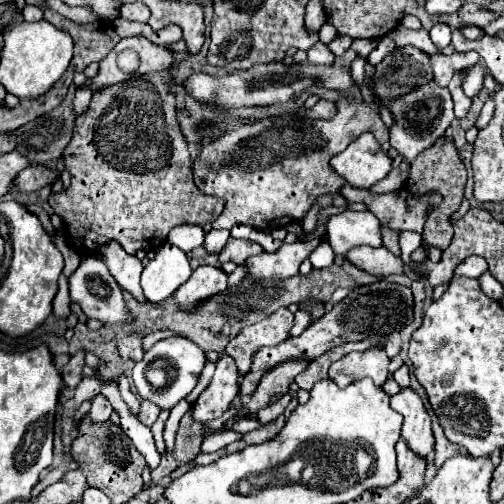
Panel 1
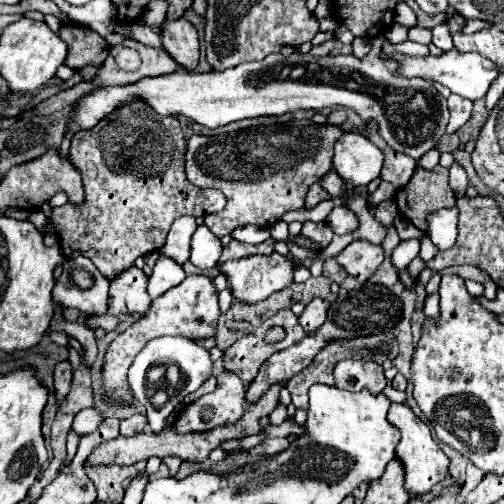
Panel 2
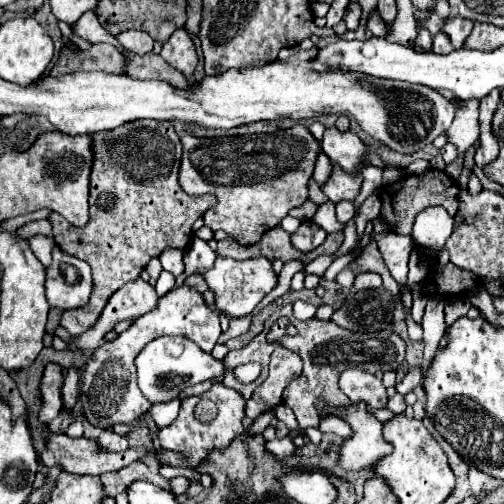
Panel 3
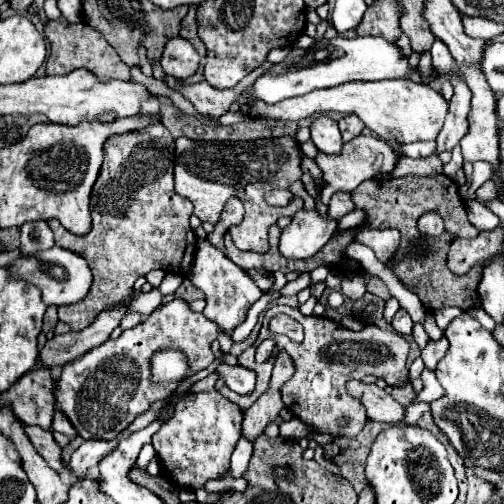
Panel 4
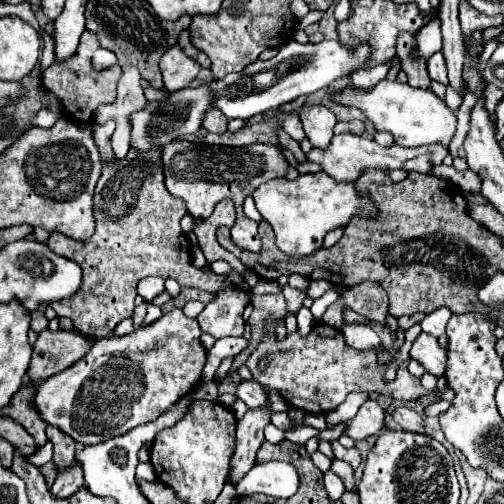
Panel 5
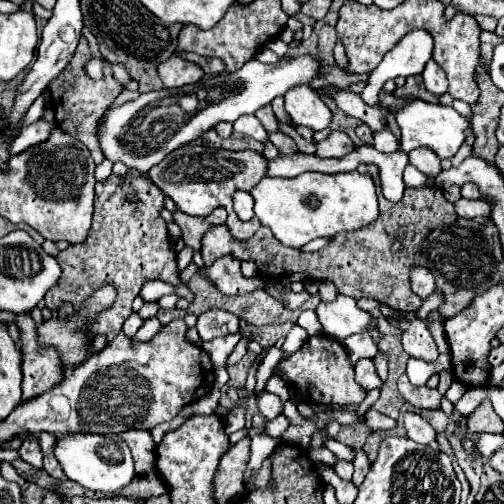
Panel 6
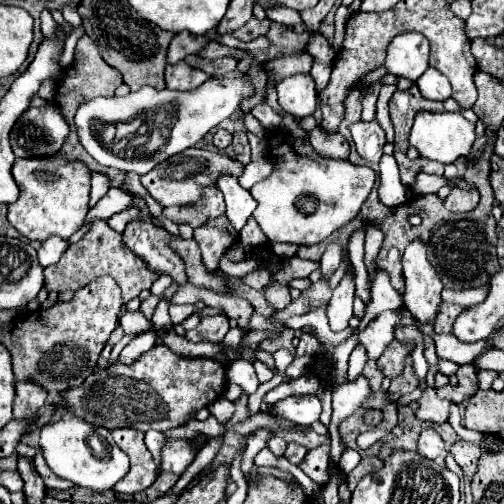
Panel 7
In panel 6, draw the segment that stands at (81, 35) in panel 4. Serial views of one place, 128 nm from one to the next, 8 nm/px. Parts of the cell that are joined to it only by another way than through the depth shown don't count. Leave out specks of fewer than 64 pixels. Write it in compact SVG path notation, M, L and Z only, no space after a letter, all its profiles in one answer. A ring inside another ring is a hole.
M80 38L80 44L74 52L74 58L68 62L68 68L64 68L64 72L56 80L52 80L48 88L50 88L52 104L54 104L54 118L56 118L56 124L60 126L60 130L64 130L72 138L80 140L90 150L94 162L100 164L104 160L104 156L98 148L98 138L96 138L98 120L102 118L104 108L108 108L108 104L112 104L116 100L116 96L122 92L122 86L112 76L112 68L108 64L104 66L104 76L100 80L92 80L86 72L86 64L90 58L92 58L92 52L88 48L88 42L84 38Z

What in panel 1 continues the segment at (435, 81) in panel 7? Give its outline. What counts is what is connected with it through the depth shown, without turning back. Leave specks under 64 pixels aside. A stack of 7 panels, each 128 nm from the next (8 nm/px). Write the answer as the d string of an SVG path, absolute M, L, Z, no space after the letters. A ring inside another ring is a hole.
M434 24L430 30L432 42L436 48L446 48L450 44L450 26L446 24Z

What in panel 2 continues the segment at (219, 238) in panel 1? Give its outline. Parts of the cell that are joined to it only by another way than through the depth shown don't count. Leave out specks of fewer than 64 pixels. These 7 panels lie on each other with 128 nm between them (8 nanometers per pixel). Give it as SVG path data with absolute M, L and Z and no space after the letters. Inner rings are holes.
M198 226L190 242L190 262L196 268L208 272L218 264L220 252L222 252L220 240L206 226Z

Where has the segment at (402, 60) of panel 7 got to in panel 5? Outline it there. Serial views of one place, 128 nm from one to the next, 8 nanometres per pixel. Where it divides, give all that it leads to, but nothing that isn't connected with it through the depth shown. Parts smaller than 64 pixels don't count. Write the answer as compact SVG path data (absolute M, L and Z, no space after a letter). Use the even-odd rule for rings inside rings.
M434 18L430 20L418 34L416 34L416 42L414 42L414 50L412 56L414 58L422 58L428 60L432 54L442 50L442 34L440 34L440 20ZM392 60L382 62L378 66L374 66L374 68L364 70L364 72L352 72L350 80L352 80L352 84L356 88L364 88L364 92L368 92L368 88L374 88L380 80L386 78L386 74L388 74L390 68L392 68Z

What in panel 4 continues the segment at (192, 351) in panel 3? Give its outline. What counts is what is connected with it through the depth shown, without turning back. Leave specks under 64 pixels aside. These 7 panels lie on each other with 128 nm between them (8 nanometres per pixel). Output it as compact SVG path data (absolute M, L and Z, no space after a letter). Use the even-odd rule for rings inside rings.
M166 350L152 358L152 380L156 382L178 382L188 374L188 362L182 352ZM220 364L218 366L218 374L226 380L226 386L238 394L250 394L254 390L256 384L256 376L252 370L244 368L244 366L228 366L228 364Z

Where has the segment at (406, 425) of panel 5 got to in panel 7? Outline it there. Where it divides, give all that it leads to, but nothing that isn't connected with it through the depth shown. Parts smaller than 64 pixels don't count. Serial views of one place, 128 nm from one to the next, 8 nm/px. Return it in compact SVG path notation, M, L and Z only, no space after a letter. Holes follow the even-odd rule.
M424 430L418 440L418 450L428 460L438 460L448 456L448 446L442 442L442 438L434 430Z

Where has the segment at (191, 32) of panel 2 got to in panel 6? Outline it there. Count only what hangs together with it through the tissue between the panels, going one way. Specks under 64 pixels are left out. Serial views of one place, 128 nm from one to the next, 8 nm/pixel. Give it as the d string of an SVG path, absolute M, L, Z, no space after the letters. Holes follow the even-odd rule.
M174 54L166 62L162 62L158 66L158 72L164 82L164 88L180 88L186 84L196 84L204 76L200 66L196 66L188 60L182 60L178 54Z

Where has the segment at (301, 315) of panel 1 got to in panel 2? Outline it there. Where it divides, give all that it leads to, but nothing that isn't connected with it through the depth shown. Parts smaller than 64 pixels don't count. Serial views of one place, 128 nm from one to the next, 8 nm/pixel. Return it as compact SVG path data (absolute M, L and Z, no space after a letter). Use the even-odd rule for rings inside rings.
M314 298L314 300L306 306L306 310L302 312L302 316L298 318L300 324L302 324L302 328L304 328L306 332L314 332L316 328L320 328L320 326L324 324L324 320L326 320L328 308L330 308L330 302L322 300L322 298Z

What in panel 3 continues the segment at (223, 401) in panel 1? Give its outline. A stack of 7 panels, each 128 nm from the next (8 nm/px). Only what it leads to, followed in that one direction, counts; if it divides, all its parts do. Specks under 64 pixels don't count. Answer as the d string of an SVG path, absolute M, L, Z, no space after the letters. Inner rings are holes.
M214 382L214 386L208 392L182 400L178 418L168 428L162 428L158 432L160 446L164 450L182 454L186 458L188 466L196 468L198 464L202 464L206 460L206 456L212 450L228 448L228 444L236 436L242 436L246 432L244 430L244 404L246 404L246 400L238 392L232 392L232 388L226 388L220 382ZM200 408L214 408L214 410L210 414L208 410L200 410Z

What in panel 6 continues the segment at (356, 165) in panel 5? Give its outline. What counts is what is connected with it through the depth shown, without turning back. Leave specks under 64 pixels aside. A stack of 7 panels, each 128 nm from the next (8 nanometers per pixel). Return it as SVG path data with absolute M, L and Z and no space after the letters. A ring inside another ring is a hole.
M330 132L328 138L316 144L318 158L342 158L354 150L354 142L344 132ZM416 148L408 156L410 156L410 164L416 166L426 176L436 178L440 174L440 158L434 152L430 152L428 148Z

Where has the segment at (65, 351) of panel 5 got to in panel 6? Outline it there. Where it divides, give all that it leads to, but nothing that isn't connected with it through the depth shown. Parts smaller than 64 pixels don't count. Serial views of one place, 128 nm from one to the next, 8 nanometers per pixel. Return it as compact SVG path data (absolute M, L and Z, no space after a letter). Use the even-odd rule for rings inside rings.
M16 314L16 326L22 342L22 402L32 400L54 388L64 376L54 348L40 350L36 328L30 314Z

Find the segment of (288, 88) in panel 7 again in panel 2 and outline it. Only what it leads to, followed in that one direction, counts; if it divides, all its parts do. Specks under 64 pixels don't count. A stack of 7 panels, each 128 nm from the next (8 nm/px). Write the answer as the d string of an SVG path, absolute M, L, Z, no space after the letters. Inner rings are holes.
M348 132L334 144L334 170L344 181L354 186L367 186L380 176L384 161L383 152L376 148L366 136Z

